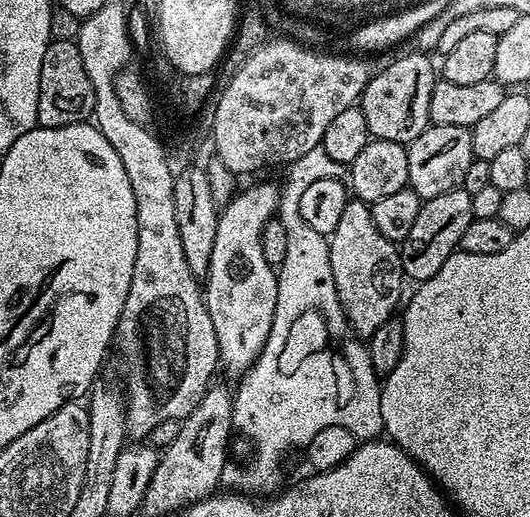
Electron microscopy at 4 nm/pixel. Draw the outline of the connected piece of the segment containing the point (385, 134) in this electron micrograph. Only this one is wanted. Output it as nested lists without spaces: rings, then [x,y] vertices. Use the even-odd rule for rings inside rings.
[[[413,51],[392,62],[386,67],[382,66],[366,84],[365,91],[358,100],[358,106],[364,111],[364,117],[369,127],[371,136],[375,140],[400,142],[409,145],[420,136],[430,124],[428,103],[432,99],[432,87],[436,80],[436,65],[430,62],[429,54],[422,51]]]

